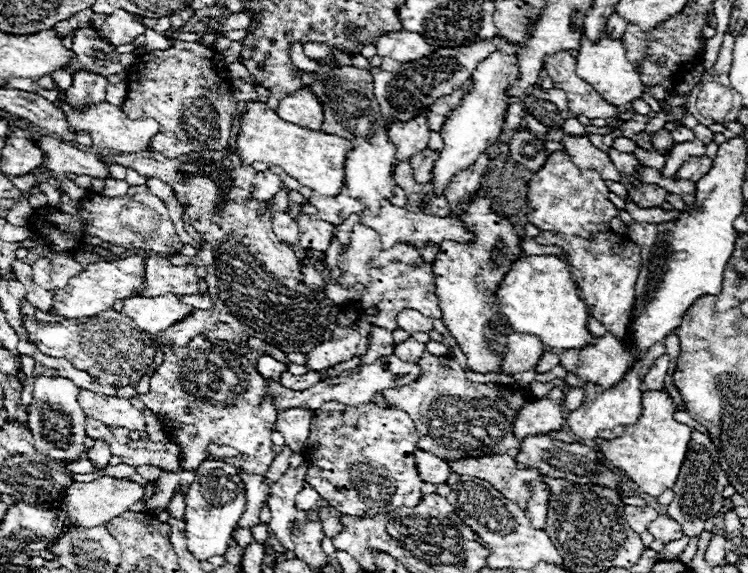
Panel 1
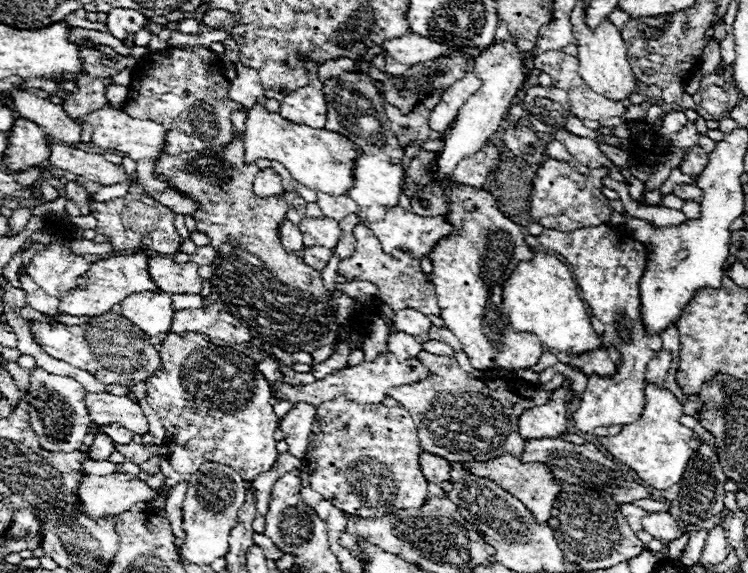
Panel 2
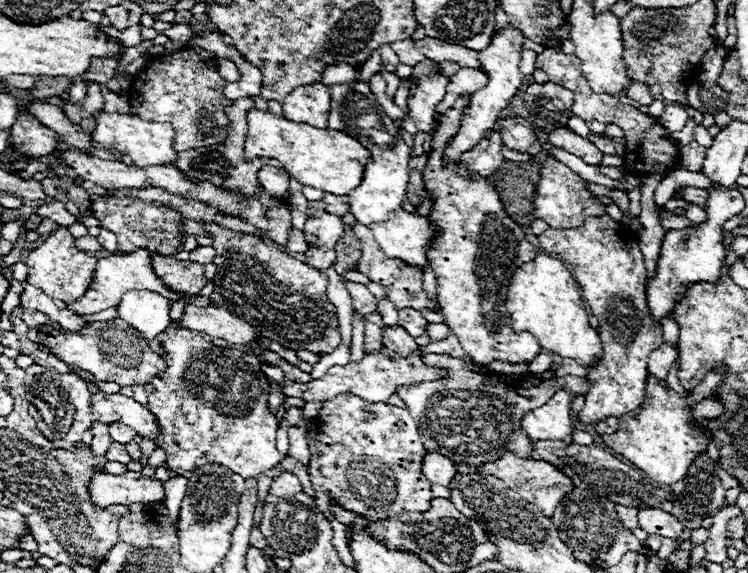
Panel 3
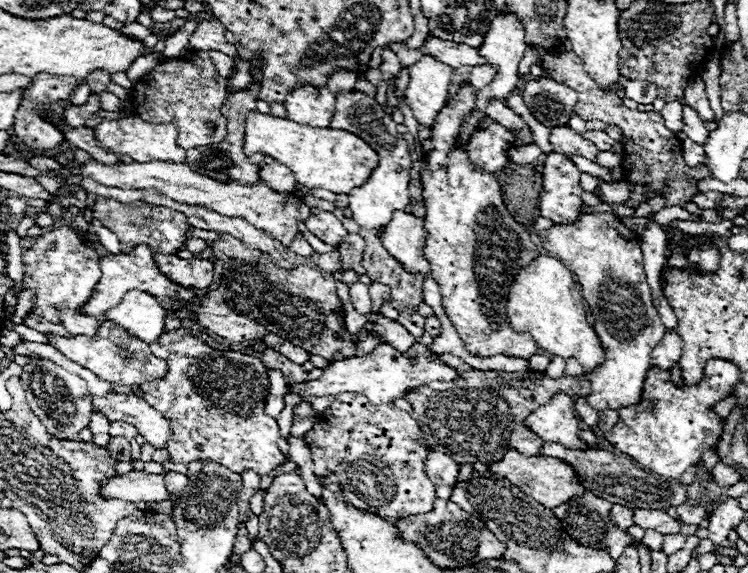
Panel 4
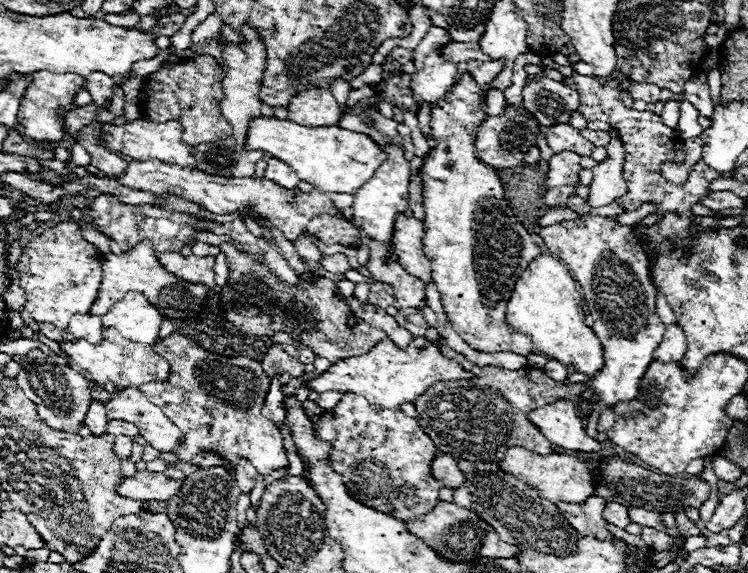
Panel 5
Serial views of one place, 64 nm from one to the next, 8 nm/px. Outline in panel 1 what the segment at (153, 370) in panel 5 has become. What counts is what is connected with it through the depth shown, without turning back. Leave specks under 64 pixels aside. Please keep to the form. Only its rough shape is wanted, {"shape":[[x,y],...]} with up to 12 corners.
{"shape":[[128,316],[38,322],[30,342],[100,384],[136,386],[154,360]]}

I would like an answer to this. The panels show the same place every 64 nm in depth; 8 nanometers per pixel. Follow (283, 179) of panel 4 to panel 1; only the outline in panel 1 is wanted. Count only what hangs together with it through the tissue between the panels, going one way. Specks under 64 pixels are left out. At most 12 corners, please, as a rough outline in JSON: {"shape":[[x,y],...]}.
{"shape":[[270,170],[254,176],[250,198],[268,200],[282,190]]}

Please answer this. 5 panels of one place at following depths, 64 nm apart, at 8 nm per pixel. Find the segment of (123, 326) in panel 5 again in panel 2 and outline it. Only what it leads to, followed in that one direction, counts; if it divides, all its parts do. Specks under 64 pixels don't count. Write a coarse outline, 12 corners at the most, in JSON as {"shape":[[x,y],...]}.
{"shape":[[140,292],[122,302],[122,316],[148,336],[168,332],[170,294]]}

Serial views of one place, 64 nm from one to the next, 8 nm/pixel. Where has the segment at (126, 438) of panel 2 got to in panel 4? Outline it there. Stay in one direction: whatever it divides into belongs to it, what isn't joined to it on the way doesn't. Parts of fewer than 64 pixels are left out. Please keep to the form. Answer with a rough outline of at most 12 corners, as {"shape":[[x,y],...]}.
{"shape":[[110,422],[110,436],[132,440],[138,430],[124,422]]}

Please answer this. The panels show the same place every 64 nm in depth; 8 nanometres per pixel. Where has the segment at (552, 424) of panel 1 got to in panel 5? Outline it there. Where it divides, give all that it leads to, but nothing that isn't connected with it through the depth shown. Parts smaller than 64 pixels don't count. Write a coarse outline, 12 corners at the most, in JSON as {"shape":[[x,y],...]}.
{"shape":[[572,400],[534,410],[528,420],[566,450],[600,452]]}

